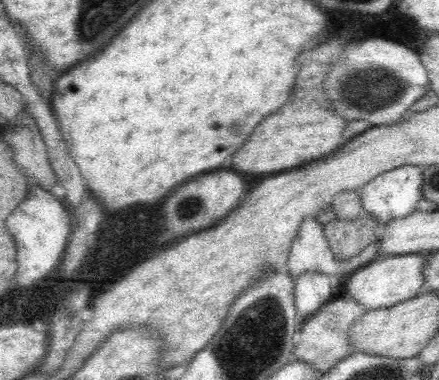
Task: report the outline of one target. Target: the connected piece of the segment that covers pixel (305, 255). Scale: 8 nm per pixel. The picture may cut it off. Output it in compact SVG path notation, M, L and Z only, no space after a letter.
M308 218L308 220L304 220L304 224L300 226L300 232L296 234L296 240L294 240L294 244L292 244L292 250L290 250L290 256L288 256L288 262L286 262L286 270L288 270L288 276L290 278L300 278L302 274L312 274L312 272L318 272L318 274L326 274L326 276L346 276L348 272L350 274L354 274L356 270L360 270L360 268L364 268L364 266L368 266L372 260L376 260L376 254L380 254L380 246L382 246L382 242L374 242L374 244L370 244L370 246L366 246L364 248L364 252L360 252L358 254L358 258L352 258L352 260L348 260L348 262L338 262L336 258L334 258L334 254L330 252L330 246L328 246L328 238L326 238L326 234L324 234L324 228L320 228L320 224L316 222L316 220L312 220L312 218Z

